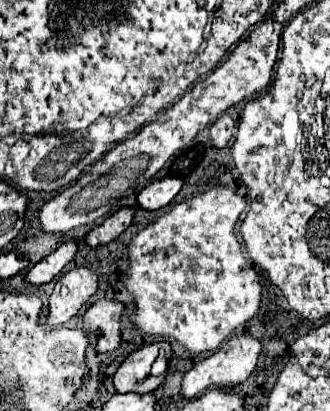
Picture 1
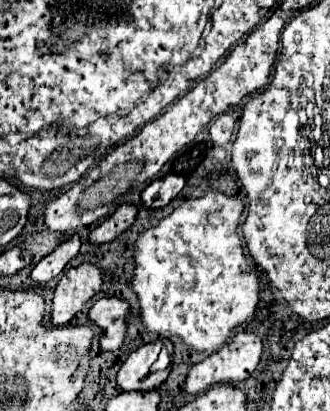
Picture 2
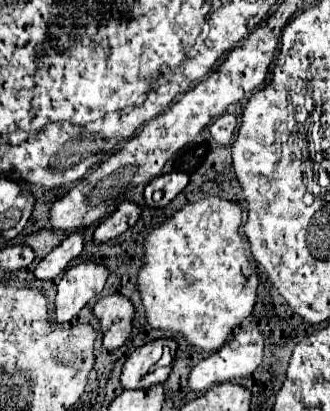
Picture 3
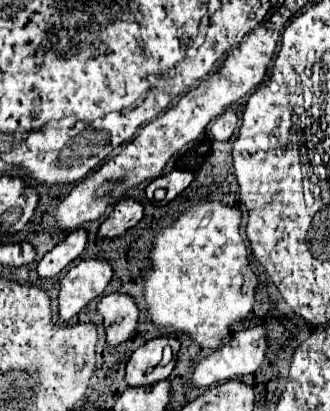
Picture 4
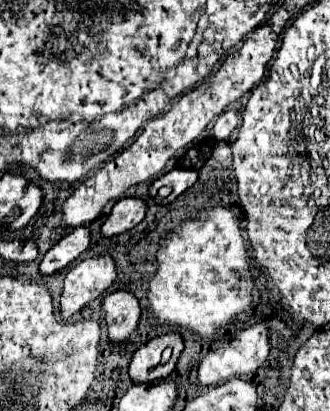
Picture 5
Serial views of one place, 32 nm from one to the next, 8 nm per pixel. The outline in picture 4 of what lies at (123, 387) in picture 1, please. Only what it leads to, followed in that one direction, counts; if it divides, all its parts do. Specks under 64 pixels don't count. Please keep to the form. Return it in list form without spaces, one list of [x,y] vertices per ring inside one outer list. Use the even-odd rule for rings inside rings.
[[[160,336],[154,338],[150,342],[146,342],[144,346],[140,346],[128,360],[126,366],[126,382],[128,386],[150,386],[154,382],[158,382],[160,378],[166,378],[176,362],[176,354],[180,350],[180,340],[176,336]],[[164,346],[172,346],[174,350],[174,358],[168,366],[160,368],[158,362],[162,358],[162,350]]]

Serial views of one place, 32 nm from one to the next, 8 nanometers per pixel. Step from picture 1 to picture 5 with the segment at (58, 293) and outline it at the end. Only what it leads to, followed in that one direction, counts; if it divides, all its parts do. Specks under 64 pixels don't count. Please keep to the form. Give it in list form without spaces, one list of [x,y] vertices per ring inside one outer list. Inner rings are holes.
[[[110,254],[78,262],[64,278],[60,314],[70,318],[90,300],[98,298],[116,280],[116,264]]]

